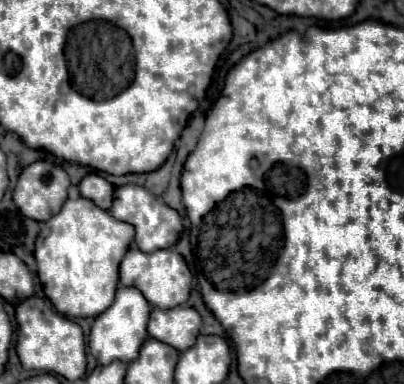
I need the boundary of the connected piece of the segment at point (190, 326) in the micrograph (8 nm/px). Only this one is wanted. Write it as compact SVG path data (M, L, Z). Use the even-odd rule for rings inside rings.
M176 306L170 310L152 308L148 334L182 352L196 342L200 324L200 314L190 306Z

